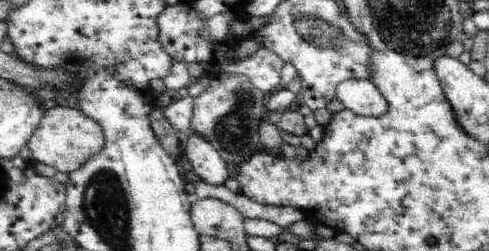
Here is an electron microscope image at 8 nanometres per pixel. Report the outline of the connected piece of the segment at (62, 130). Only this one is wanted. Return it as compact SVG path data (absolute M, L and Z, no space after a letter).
M55 106L47 109L38 129L28 142L32 158L49 167L55 167L61 173L71 174L83 166L91 157L97 156L105 146L105 133L97 121L91 120L85 113L69 106Z

